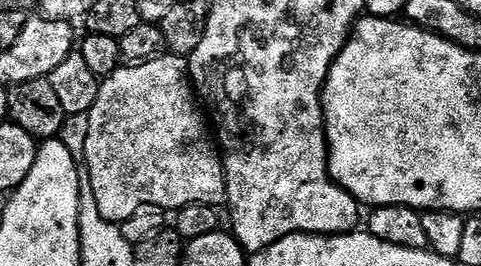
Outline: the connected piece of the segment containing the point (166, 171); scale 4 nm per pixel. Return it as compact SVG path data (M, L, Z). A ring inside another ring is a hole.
M165 55L141 65L125 64L116 69L101 80L98 99L87 115L89 137L85 143L85 166L98 210L108 221L130 220L149 207L156 211L179 211L190 204L215 207L225 204L228 183L224 179L224 163L210 136L205 110L198 104L198 94L183 56Z

